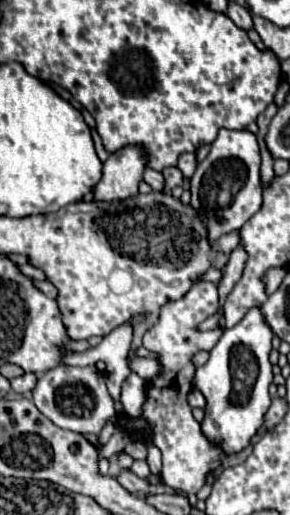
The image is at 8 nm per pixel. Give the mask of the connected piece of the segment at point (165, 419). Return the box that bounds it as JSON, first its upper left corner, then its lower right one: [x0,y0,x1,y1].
[119,326,223,494]

